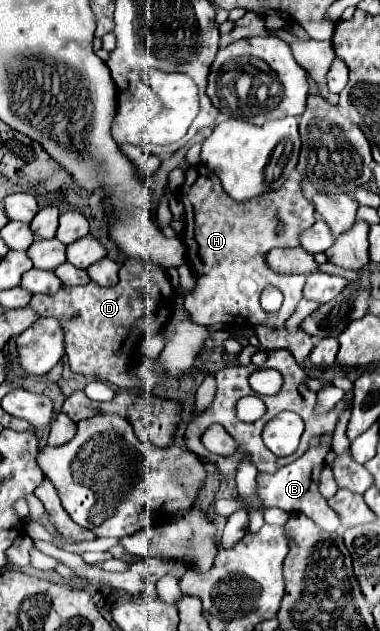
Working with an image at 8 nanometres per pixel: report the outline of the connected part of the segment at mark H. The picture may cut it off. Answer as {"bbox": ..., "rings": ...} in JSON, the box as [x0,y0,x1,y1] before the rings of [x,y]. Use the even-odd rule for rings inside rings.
{"bbox":[180,164,314,328],"rings":[[[204,164],[190,166],[180,188],[184,204],[184,244],[188,248],[188,264],[198,274],[196,288],[184,298],[186,310],[198,324],[248,324],[286,328],[286,320],[294,314],[302,300],[306,276],[282,275],[266,268],[266,252],[274,246],[300,246],[298,236],[314,224],[314,206],[304,198],[300,182],[286,180],[282,188],[264,196],[236,202],[220,186],[220,180]],[[266,286],[274,286],[284,294],[278,312],[264,312],[260,294]]]}

